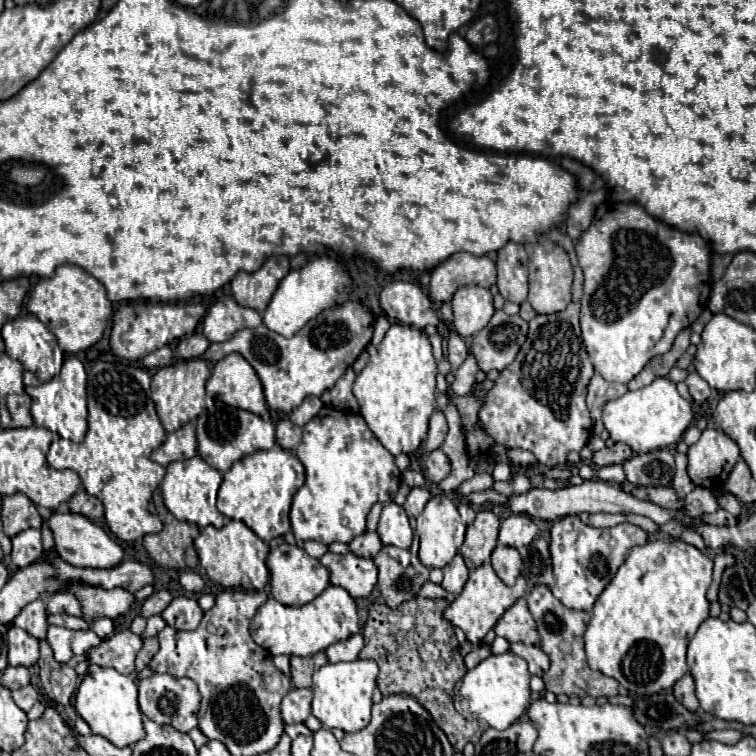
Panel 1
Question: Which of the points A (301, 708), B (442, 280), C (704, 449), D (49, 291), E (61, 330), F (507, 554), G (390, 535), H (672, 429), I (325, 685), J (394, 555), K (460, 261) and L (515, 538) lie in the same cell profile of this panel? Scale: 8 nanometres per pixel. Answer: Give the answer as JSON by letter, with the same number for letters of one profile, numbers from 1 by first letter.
{"A":1,"B":2,"C":3,"D":4,"E":4,"F":5,"G":6,"H":7,"I":8,"J":9,"K":2,"L":10}

